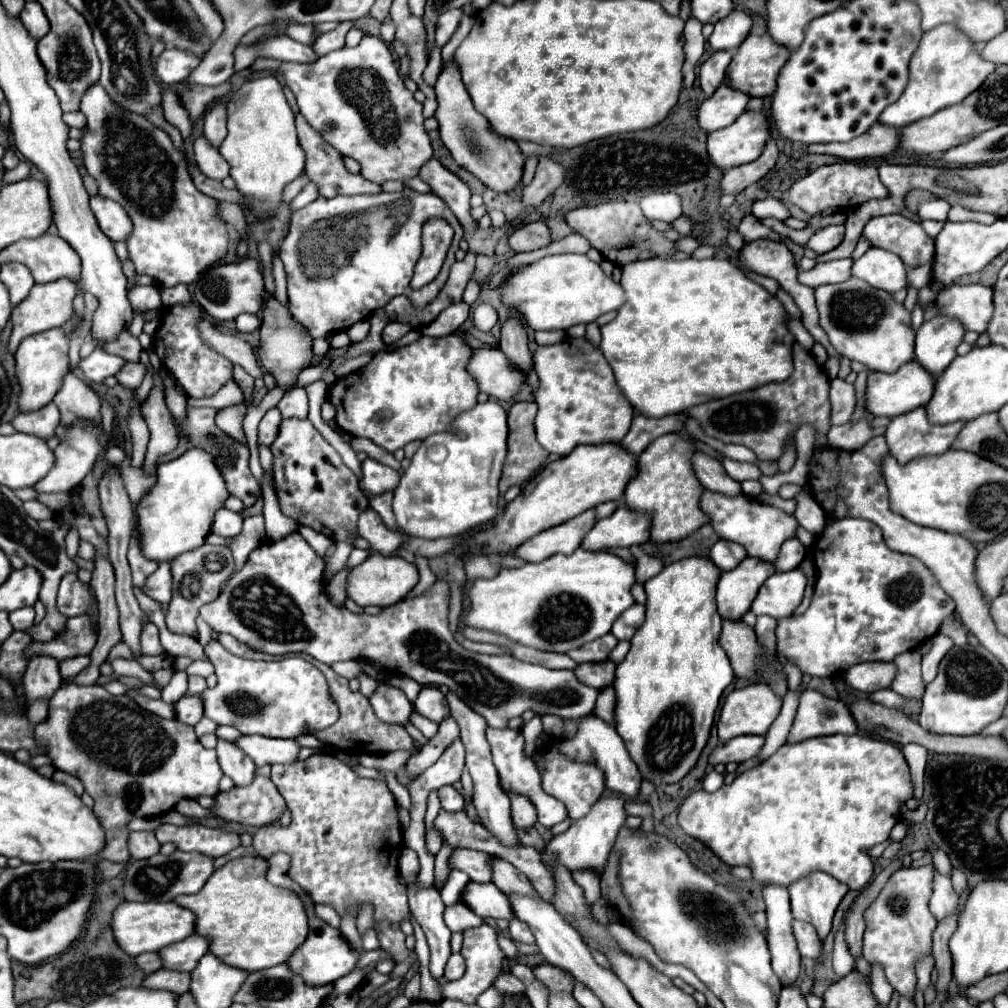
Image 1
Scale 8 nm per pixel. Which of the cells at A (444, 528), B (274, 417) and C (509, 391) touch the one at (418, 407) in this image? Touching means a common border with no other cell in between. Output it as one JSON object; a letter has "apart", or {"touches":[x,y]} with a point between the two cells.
{"A":{"touches":[453,424]},"B":"apart","C":{"touches":[470,373]}}

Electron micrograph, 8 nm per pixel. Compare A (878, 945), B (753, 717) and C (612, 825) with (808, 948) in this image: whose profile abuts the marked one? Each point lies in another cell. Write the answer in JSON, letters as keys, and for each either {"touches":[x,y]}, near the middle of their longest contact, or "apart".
{"A":"apart","B":"apart","C":"apart"}

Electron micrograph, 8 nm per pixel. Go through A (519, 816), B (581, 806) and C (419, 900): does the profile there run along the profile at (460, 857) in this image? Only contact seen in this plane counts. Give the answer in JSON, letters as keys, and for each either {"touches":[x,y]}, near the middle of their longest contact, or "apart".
{"A":"apart","B":"apart","C":"apart"}

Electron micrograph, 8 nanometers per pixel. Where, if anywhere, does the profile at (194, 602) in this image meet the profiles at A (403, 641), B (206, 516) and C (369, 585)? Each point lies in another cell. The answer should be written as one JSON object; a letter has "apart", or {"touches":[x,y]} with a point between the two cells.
{"A":{"touches":[209,602]},"B":{"touches":[187,551]},"C":"apart"}

